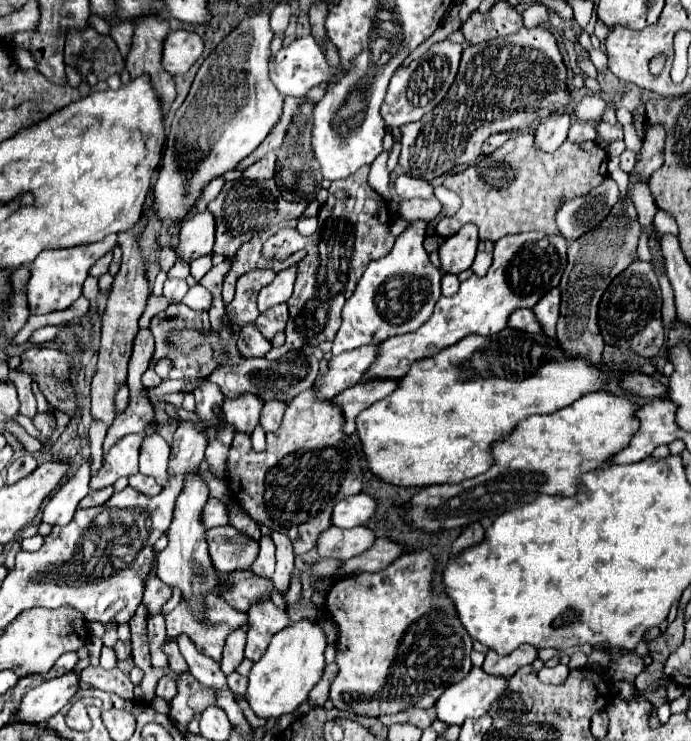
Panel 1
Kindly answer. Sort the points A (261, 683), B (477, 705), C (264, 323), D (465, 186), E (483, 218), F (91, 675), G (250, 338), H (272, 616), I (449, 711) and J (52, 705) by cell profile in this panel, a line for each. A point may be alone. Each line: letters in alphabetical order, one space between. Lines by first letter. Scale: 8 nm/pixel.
A
B I
C
D E
F
G
H
J

